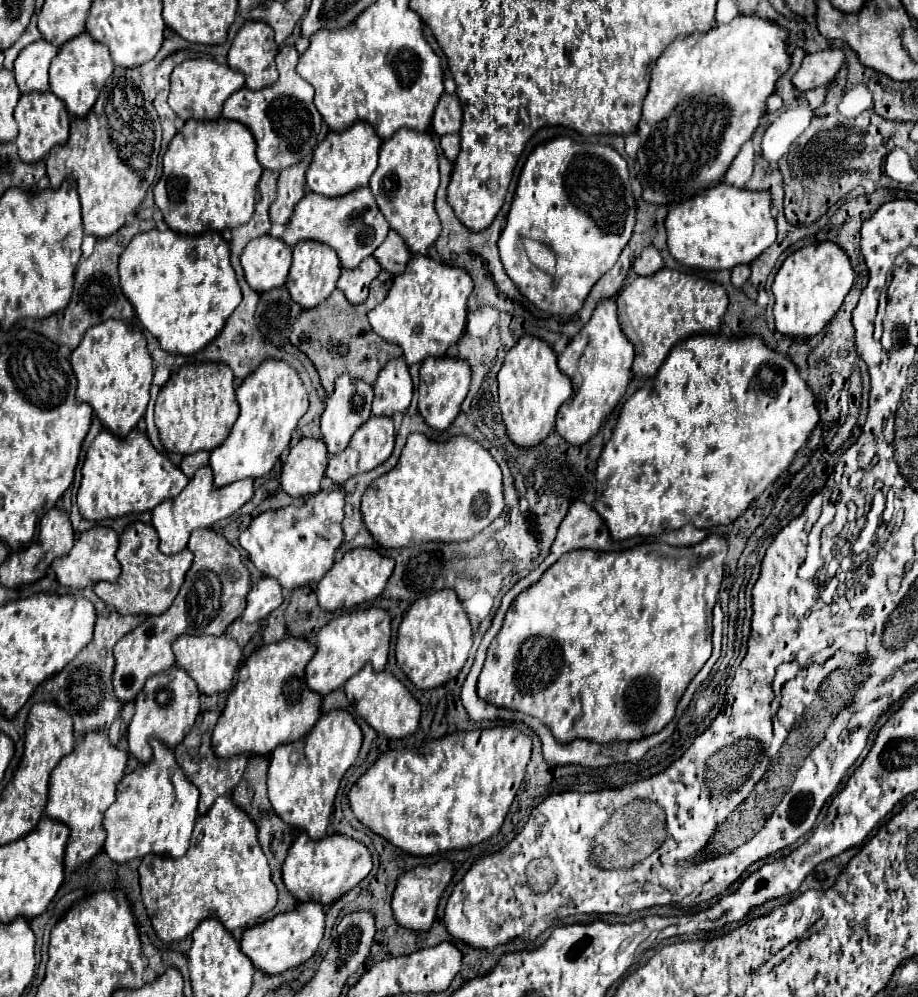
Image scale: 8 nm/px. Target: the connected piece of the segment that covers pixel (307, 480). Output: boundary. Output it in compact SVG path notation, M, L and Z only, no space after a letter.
M301 438L291 446L281 466L281 488L293 496L311 496L319 492L327 468L327 446L315 438Z

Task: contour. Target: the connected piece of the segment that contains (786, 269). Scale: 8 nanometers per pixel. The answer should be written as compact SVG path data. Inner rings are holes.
M819 242L799 248L781 264L775 280L775 324L781 334L789 336L817 336L835 316L843 298L853 286L853 268L849 256L835 242Z

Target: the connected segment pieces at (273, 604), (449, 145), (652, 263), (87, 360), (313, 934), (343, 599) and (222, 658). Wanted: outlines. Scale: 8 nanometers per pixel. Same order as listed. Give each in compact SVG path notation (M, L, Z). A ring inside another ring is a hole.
M263 576L255 582L247 594L247 608L243 612L243 622L257 622L265 618L269 612L279 608L283 602L281 586L277 580Z
M453 134L453 136L443 136L441 138L441 150L443 150L443 154L445 154L445 158L449 160L449 162L455 162L455 158L457 158L457 154L459 154L459 134Z
M645 246L635 262L633 262L633 270L641 276L647 276L647 274L653 274L655 270L663 268L663 258L661 258L661 252L655 248L655 246Z
M105 320L93 328L89 328L77 346L77 350L71 354L71 366L77 376L77 402L85 402L93 408L95 416L103 422L107 430L117 434L117 438L125 438L137 422L143 418L147 402L149 402L149 386L153 378L153 364L151 354L147 350L147 340L141 330L125 326L121 320Z
M301 902L291 912L281 912L271 920L247 928L241 936L241 950L255 964L255 968L263 970L265 974L281 974L289 968L303 964L315 954L323 938L323 930L325 930L323 906L317 902Z
M355 548L355 550L349 550L343 554L343 558L339 562L333 564L333 568L321 578L321 582L317 584L317 600L319 600L319 606L323 610L341 610L341 608L351 608L351 606L357 606L361 602L367 602L367 600L373 600L377 598L391 572L393 572L393 558L389 556L381 556L379 552L371 550L371 548Z
M181 634L173 642L173 654L175 654L175 666L185 670L197 684L199 692L203 694L215 694L215 692L227 692L233 686L235 672L241 660L241 648L239 644L229 636L187 636Z

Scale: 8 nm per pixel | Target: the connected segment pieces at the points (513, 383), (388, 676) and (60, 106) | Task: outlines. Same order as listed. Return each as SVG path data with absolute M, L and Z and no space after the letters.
M521 336L517 344L507 352L503 366L497 374L499 382L499 408L509 438L517 446L535 446L547 438L555 426L559 406L573 396L573 386L565 374L557 368L557 354L553 348L535 336Z
M365 670L357 672L349 682L345 684L345 694L347 700L355 706L357 714L365 718L365 722L375 728L375 732L387 736L387 738L407 738L417 730L419 716L421 716L421 706L413 698L413 694L391 674L391 672L381 672L377 674L375 670Z
M51 92L21 94L13 116L19 126L19 134L15 138L15 144L19 148L19 158L25 164L33 164L33 162L43 160L55 144L65 144L69 138L69 122L71 122L69 112L65 110L65 104L57 96L53 96Z

